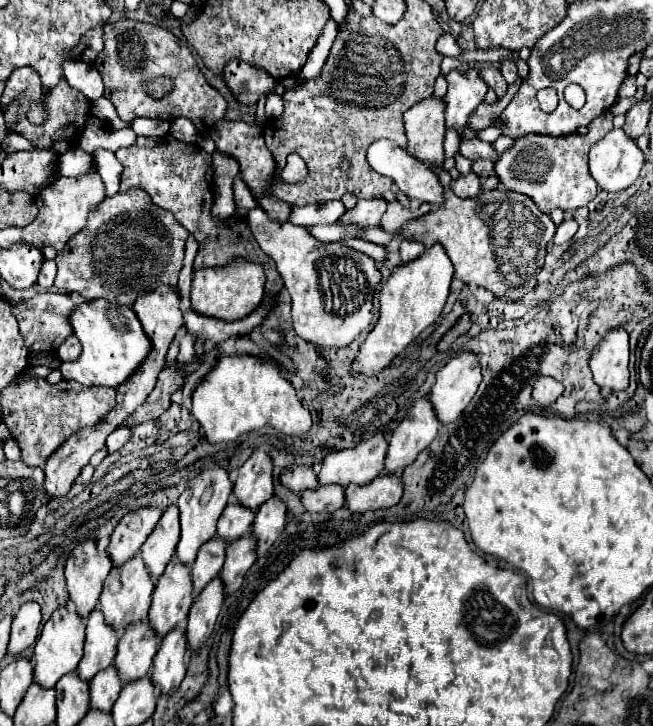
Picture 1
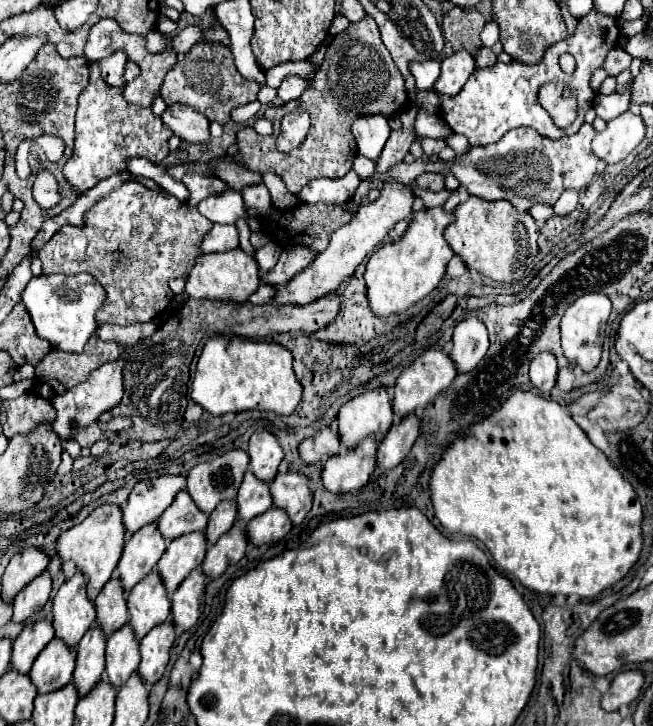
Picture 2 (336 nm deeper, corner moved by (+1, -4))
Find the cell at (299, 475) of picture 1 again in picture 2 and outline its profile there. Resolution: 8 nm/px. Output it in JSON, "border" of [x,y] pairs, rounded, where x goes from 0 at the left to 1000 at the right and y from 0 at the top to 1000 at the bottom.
{"border":[[[490,590],[478,603],[469,603],[459,612],[459,631],[466,639],[484,639],[508,625],[521,623],[521,601],[508,590]]]}

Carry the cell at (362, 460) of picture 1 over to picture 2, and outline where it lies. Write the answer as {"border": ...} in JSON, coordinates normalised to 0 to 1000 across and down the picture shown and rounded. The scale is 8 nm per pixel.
{"border":[[[579,532],[573,537],[564,537],[564,540],[554,540],[548,545],[542,545],[539,551],[533,551],[521,567],[518,567],[518,595],[521,595],[521,606],[530,617],[539,617],[545,612],[551,612],[551,606],[557,606],[557,601],[567,601],[573,598],[576,606],[582,609],[594,590],[600,587],[600,579],[603,579],[603,570],[600,570],[600,554],[597,554],[597,543],[588,532]]]}

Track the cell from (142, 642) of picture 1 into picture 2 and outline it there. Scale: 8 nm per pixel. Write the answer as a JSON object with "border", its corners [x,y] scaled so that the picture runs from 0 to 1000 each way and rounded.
{"border":[[[236,785],[196,815],[199,862],[217,882],[239,860],[260,851],[260,824],[245,791]]]}

